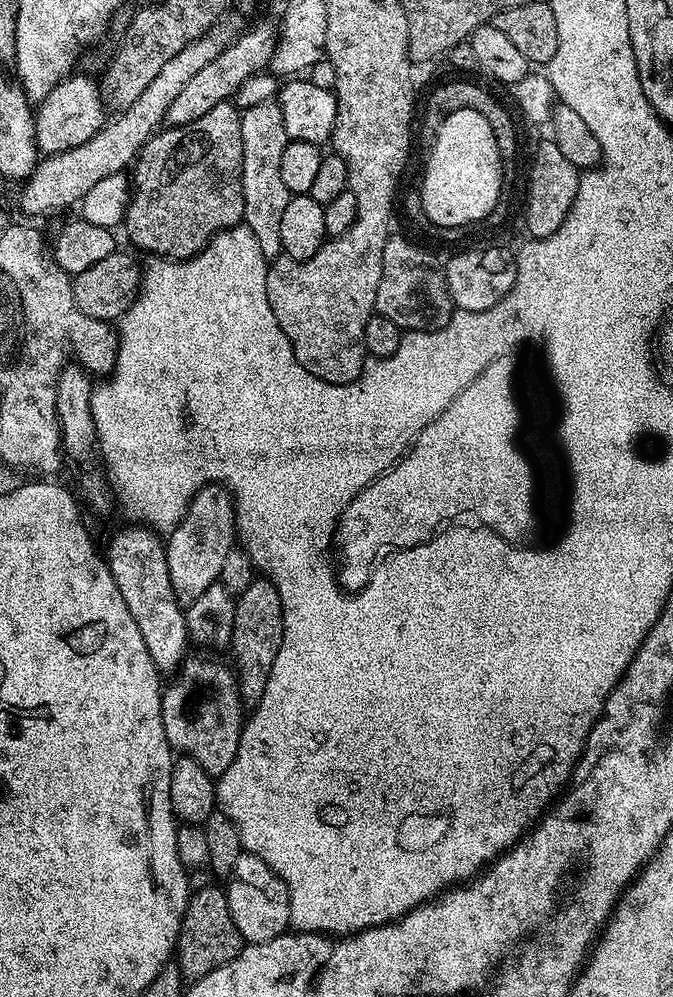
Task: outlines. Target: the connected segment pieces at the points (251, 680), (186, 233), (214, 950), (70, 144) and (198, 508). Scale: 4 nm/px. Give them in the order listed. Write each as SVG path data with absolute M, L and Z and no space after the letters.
M267 578L253 579L252 584L236 596L230 652L236 655L236 683L240 685L240 698L245 705L255 706L260 703L262 694L274 675L278 646L282 646L283 625L282 602L278 598L278 590Z
M225 102L214 106L207 114L202 114L198 122L168 126L157 131L156 135L144 145L140 155L134 161L134 167L130 172L130 187L132 197L128 199L128 209L124 215L123 231L128 231L128 236L144 252L152 252L153 257L165 260L189 260L191 256L197 256L219 232L225 232L244 219L244 199L242 198L242 122L240 121L241 109L235 108L235 103Z
M212 884L197 892L195 889L188 898L174 953L174 962L180 967L185 981L201 980L206 974L210 974L210 970L230 962L240 953L241 947L242 939L231 917L225 889L215 888Z
M73 74L60 81L44 100L39 101L35 109L36 146L41 153L51 154L74 150L74 146L82 146L82 142L90 142L94 134L106 123L106 105L102 88L88 76Z
M218 484L199 488L178 526L166 536L165 554L170 583L181 605L191 604L207 587L219 581L226 554L230 553L237 540L236 506L231 492Z

